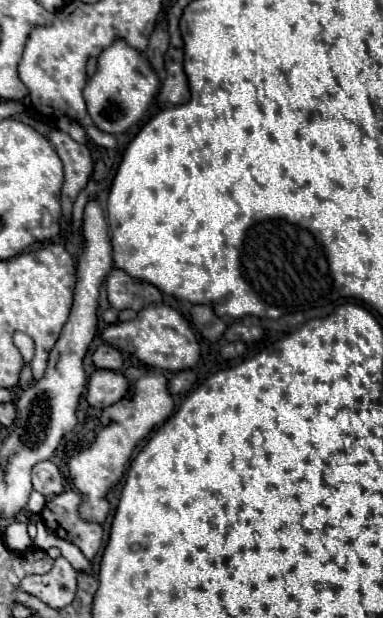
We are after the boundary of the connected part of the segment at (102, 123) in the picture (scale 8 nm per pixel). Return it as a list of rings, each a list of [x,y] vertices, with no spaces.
[[[117,40],[101,52],[97,72],[87,82],[83,96],[87,102],[87,112],[95,126],[107,134],[121,134],[127,132],[129,126],[133,126],[147,112],[157,90],[159,78],[147,64],[147,60],[123,40]]]

